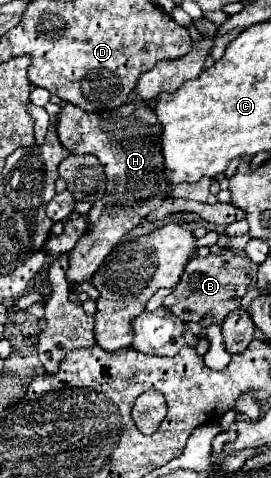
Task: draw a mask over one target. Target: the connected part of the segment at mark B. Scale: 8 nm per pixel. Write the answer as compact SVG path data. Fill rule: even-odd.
M224 249L222 253L210 253L208 257L192 259L174 291L164 299L164 307L168 307L178 319L186 323L200 323L208 327L212 323L222 323L226 315L238 309L242 295L248 291L252 283L252 261L246 255L238 255L232 249Z

